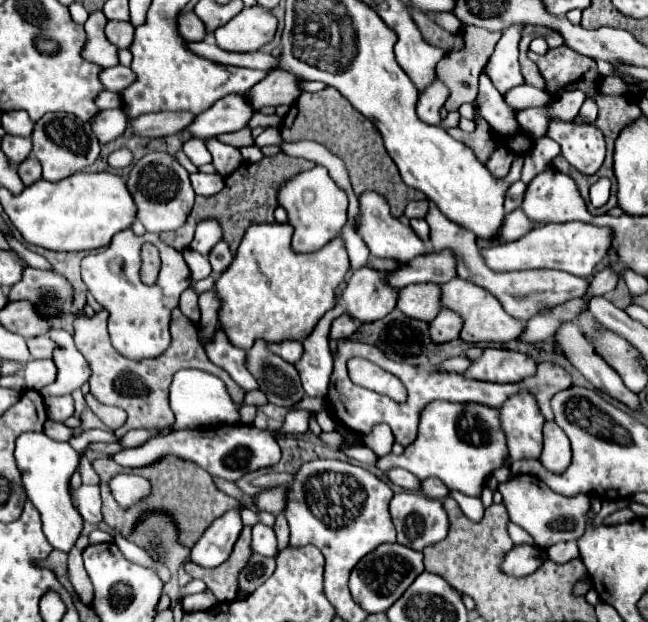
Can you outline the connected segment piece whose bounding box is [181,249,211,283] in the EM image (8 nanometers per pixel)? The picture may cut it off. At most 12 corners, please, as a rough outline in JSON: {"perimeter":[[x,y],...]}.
{"perimeter":[[181,251],[189,263],[193,283],[211,275],[207,257],[191,251]]}

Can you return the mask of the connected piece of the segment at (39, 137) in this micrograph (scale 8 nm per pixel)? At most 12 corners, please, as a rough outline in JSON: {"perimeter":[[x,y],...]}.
{"perimeter":[[47,113],[33,129],[43,179],[61,181],[99,157],[89,123]]}

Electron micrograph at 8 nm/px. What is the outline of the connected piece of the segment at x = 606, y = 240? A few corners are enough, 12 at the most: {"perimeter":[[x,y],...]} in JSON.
{"perimeter":[[537,225],[483,249],[495,271],[559,269],[589,277],[613,229]]}

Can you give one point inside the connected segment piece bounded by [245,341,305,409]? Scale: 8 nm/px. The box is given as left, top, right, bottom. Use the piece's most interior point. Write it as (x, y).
(278, 380)

